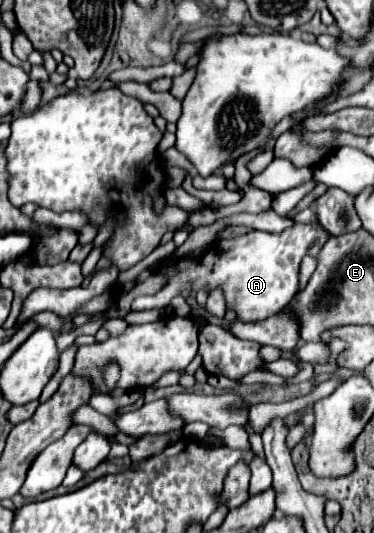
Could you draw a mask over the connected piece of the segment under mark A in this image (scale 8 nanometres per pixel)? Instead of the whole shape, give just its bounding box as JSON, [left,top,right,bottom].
[131,223,329,321]

